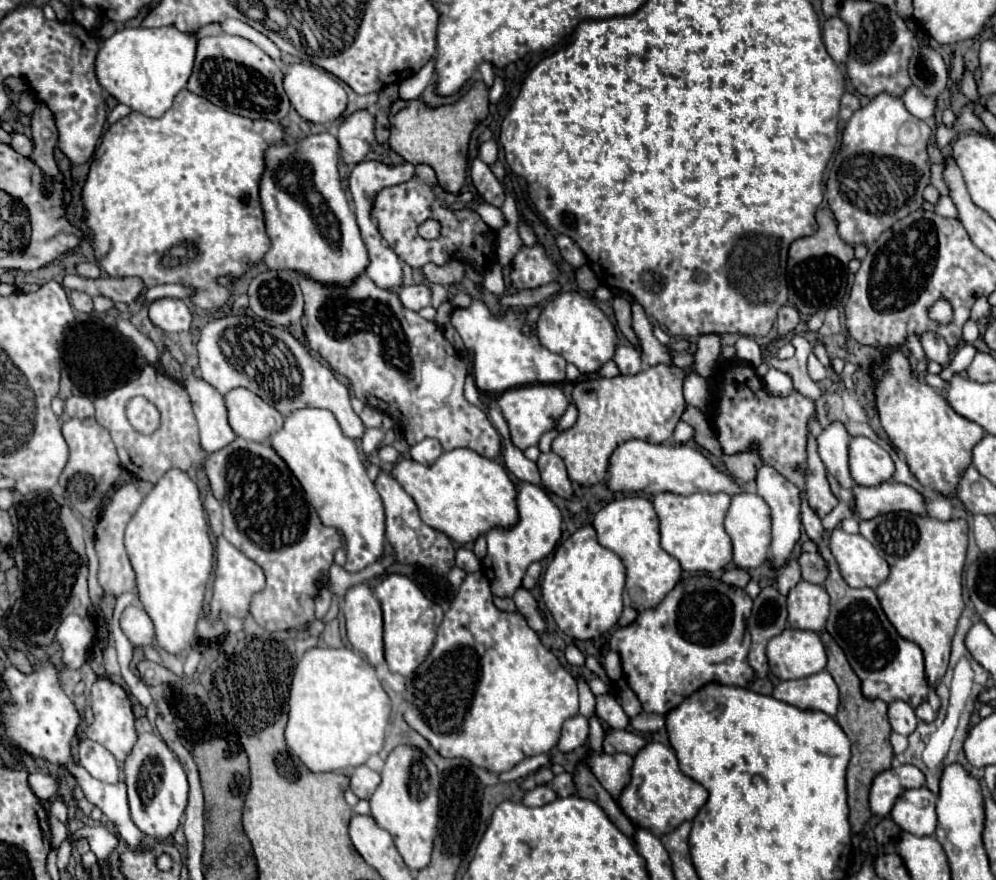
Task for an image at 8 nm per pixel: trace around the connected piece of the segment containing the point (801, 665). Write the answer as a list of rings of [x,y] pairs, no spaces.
[[[784,629],[766,647],[770,673],[782,681],[802,679],[824,671],[826,649],[814,631]]]

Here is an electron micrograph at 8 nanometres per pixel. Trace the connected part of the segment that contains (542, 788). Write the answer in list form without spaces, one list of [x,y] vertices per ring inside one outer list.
[[[538,785],[530,791],[524,793],[524,805],[530,805],[530,807],[538,807],[538,805],[546,805],[550,801],[556,799],[556,793],[550,789],[550,785]]]

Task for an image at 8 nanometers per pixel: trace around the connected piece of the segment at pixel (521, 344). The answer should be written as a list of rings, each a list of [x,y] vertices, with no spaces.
[[[474,301],[468,309],[456,309],[456,329],[466,349],[474,351],[474,379],[480,391],[500,393],[530,383],[566,381],[564,357],[552,355],[546,347],[540,345],[536,337],[522,335],[520,313],[508,311],[506,315],[498,315],[484,305],[484,315],[482,315],[480,303]]]

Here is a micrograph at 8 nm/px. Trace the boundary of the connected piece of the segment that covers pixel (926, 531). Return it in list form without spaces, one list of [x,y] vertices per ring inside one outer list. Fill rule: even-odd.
[[[894,511],[870,521],[860,521],[860,535],[864,535],[890,565],[890,575],[876,587],[876,595],[896,631],[922,647],[926,677],[934,685],[946,673],[950,641],[964,609],[962,569],[968,547],[968,523],[966,519],[940,521],[930,515]]]

